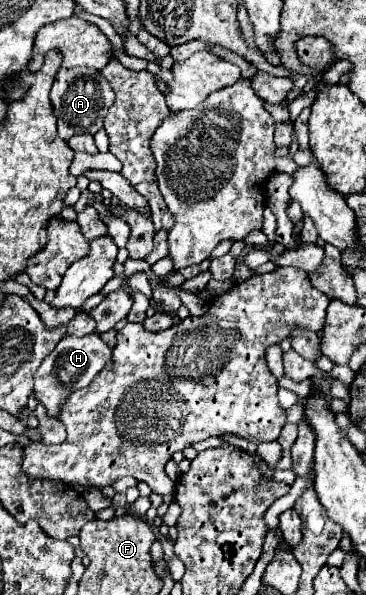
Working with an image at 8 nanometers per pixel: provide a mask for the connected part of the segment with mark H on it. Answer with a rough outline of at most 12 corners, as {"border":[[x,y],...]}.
{"border":[[98,334],[66,336],[34,374],[50,418],[92,382],[112,350]]}

